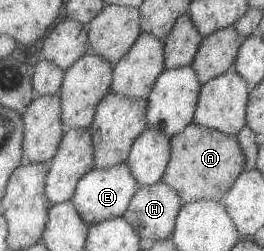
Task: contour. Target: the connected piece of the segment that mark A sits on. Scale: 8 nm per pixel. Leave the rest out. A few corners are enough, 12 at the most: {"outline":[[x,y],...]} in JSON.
{"outline":[[196,123],[171,138],[163,182],[223,201],[246,171],[236,135]]}

